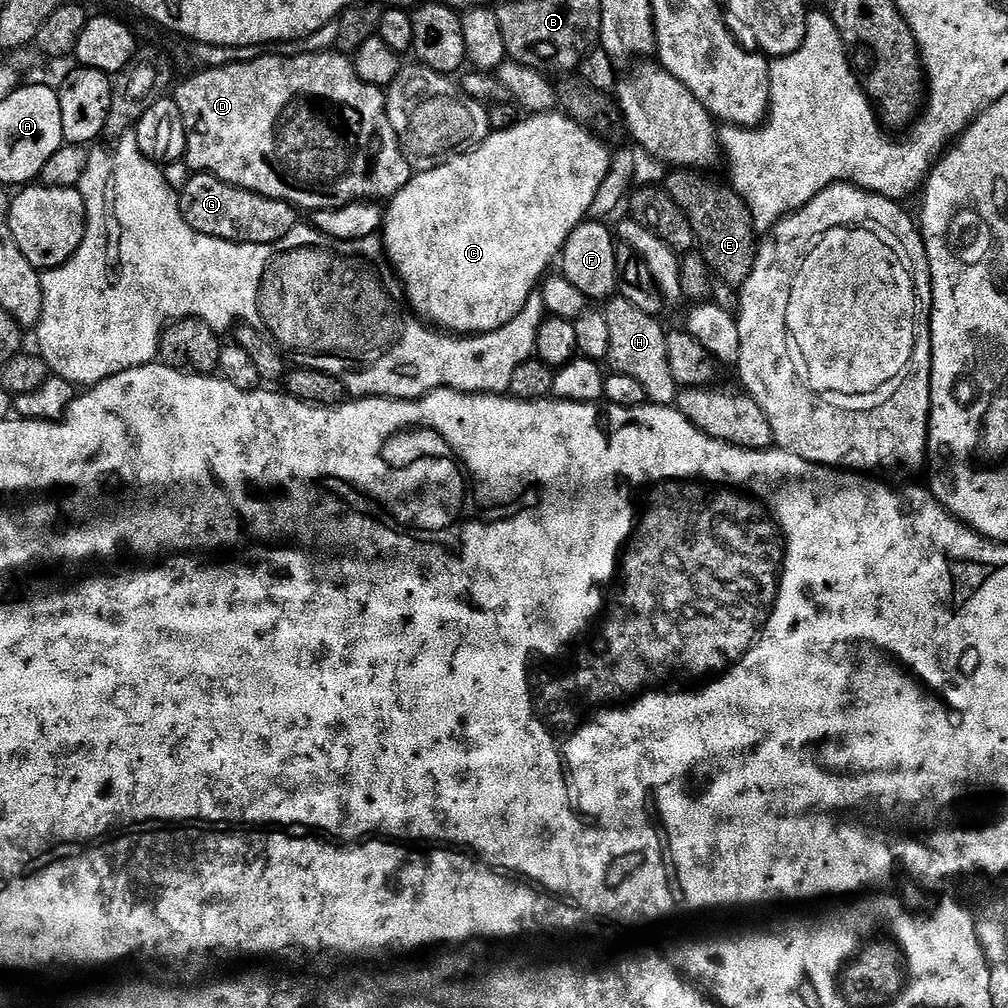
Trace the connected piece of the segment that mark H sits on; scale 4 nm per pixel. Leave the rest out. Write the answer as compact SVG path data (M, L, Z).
M612 298L603 305L603 323L608 323L608 356L612 359L612 368L618 372L626 372L642 382L642 390L646 390L648 400L654 404L675 405L678 385L671 373L670 358L667 357L668 332L648 312L643 312L632 300L616 300Z

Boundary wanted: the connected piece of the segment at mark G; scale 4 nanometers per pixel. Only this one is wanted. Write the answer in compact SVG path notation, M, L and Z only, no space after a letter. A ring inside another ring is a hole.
M196 172L179 189L180 212L196 232L216 236L219 240L234 240L249 244L272 244L294 230L298 223L298 209L287 200L275 200L231 184L211 172Z

